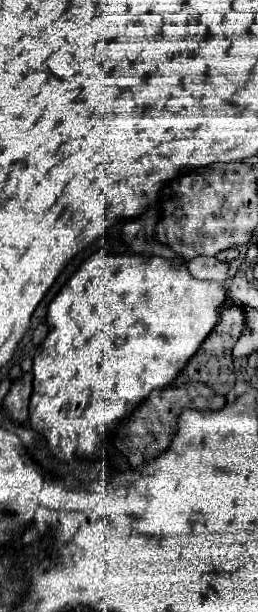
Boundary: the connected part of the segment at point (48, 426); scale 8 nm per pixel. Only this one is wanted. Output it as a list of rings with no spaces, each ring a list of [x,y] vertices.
[[[103,251],[93,253],[86,262],[83,262],[74,276],[66,282],[66,286],[58,292],[58,296],[50,302],[46,324],[48,324],[48,336],[38,346],[34,354],[34,390],[30,398],[30,428],[34,428],[38,434],[46,438],[48,450],[64,462],[70,462],[74,458],[98,458],[102,454],[102,442],[104,434],[112,432],[140,402],[152,392],[162,390],[168,384],[174,382],[174,378],[180,374],[180,370],[186,366],[186,362],[194,356],[194,352],[200,348],[200,344],[208,338],[208,334],[216,328],[220,320],[220,308],[226,302],[226,288],[218,282],[206,282],[192,278],[188,272],[187,262],[182,258],[166,259],[160,256],[147,256],[144,254],[109,254]]]

